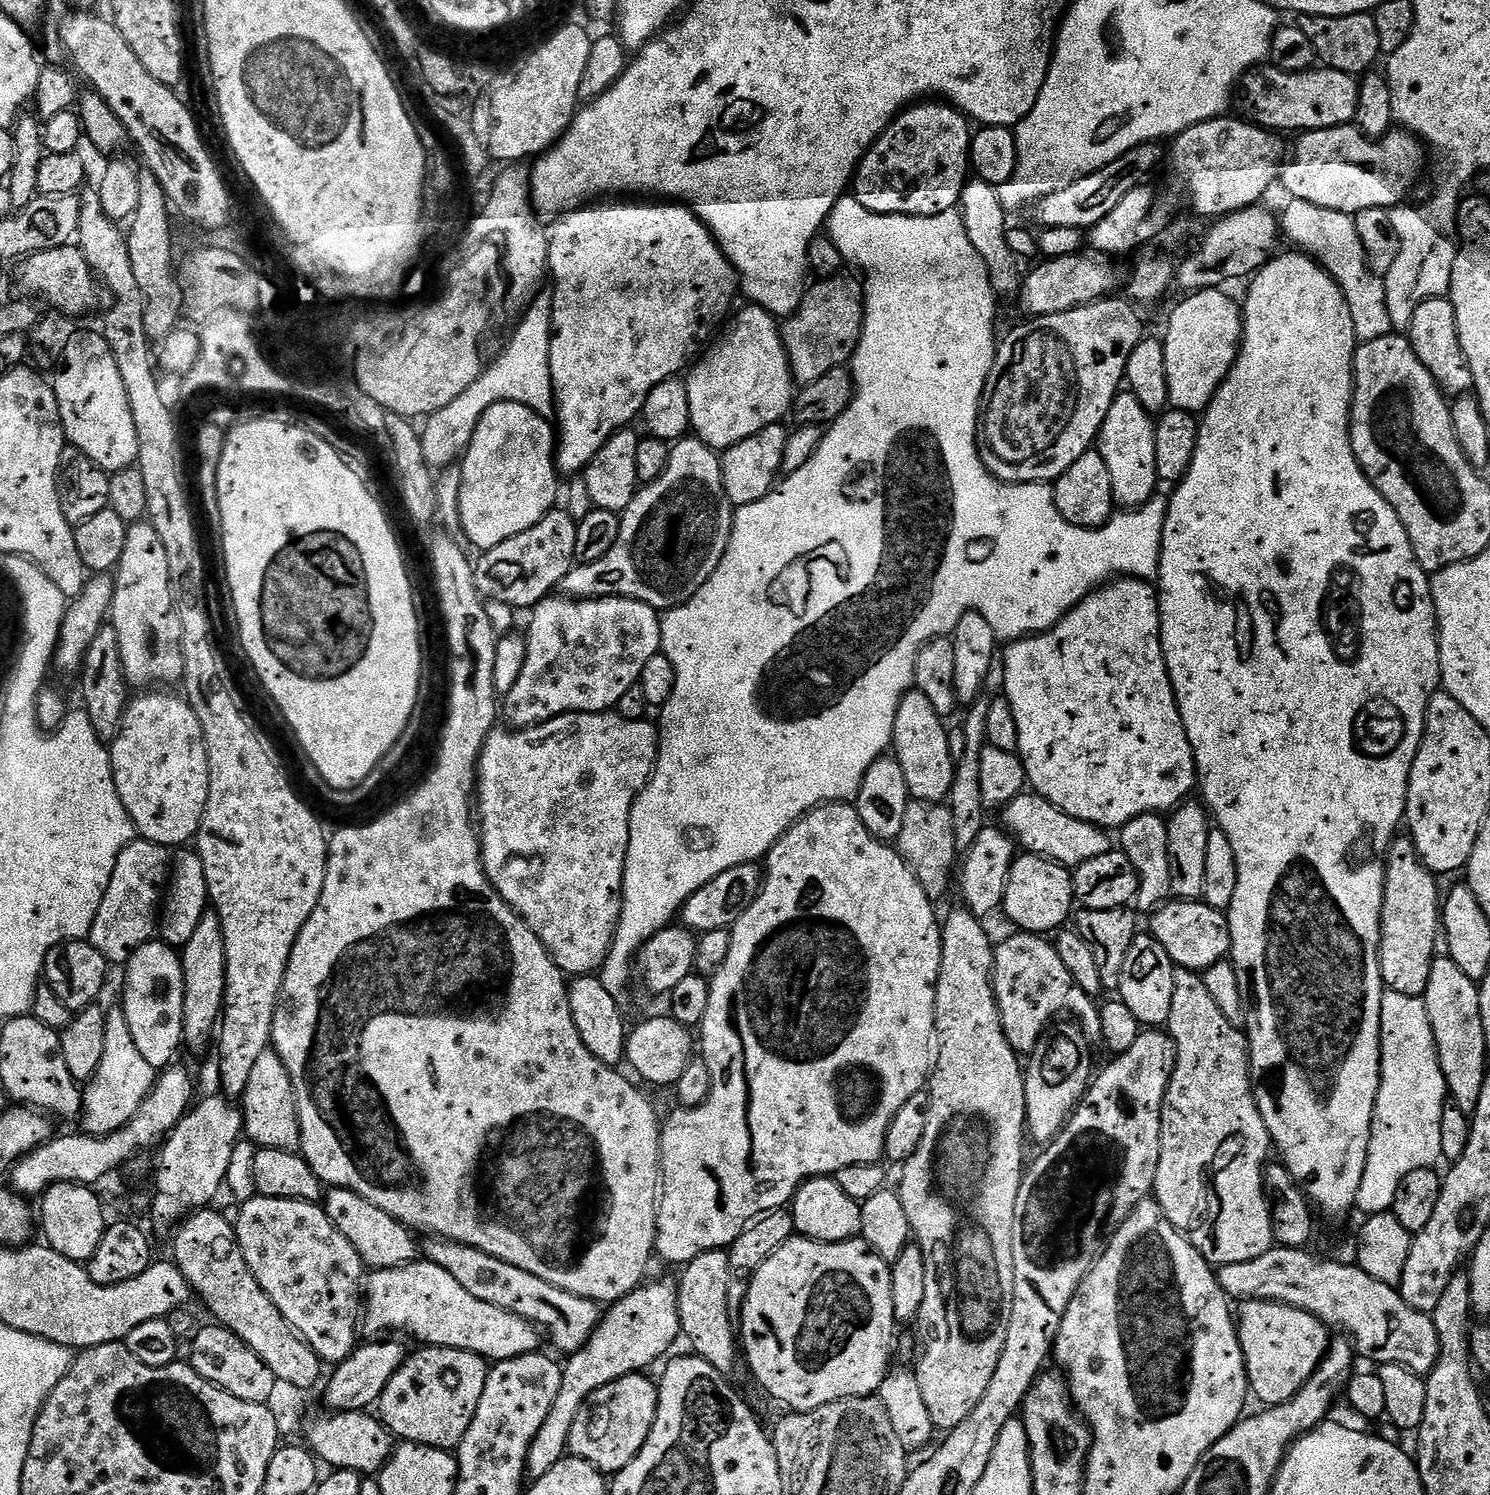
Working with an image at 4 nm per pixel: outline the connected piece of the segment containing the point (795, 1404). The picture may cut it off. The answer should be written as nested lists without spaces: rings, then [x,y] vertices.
[[[793,1238],[788,1240],[752,1275],[748,1281],[748,1293],[744,1299],[744,1309],[738,1313],[738,1336],[742,1341],[742,1356],[748,1359],[748,1368],[756,1375],[756,1380],[776,1400],[781,1400],[792,1412],[818,1410],[830,1402],[855,1396],[875,1396],[880,1391],[882,1382],[888,1377],[892,1360],[892,1339],[896,1336],[898,1321],[894,1314],[894,1294],[890,1290],[892,1269],[889,1261],[884,1260],[863,1238],[843,1240],[837,1244],[823,1244],[817,1240]]]

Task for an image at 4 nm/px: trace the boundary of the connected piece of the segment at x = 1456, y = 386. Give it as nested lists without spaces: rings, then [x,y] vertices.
[[[1436,296],[1433,300],[1422,302],[1418,310],[1414,310],[1414,318],[1410,329],[1410,339],[1414,346],[1414,354],[1422,361],[1422,366],[1434,374],[1434,382],[1449,398],[1469,395],[1474,389],[1474,374],[1470,374],[1470,366],[1466,354],[1462,354],[1462,342],[1458,334],[1458,318],[1454,318],[1454,306],[1451,299]]]

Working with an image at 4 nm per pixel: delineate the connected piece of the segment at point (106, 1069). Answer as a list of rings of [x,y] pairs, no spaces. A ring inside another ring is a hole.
[[[109,1007],[107,1013],[106,1051],[102,1053],[102,1062],[98,1062],[98,1070],[94,1070],[82,1088],[83,1131],[90,1136],[105,1136],[126,1126],[126,1122],[140,1112],[142,1102],[152,1092],[158,1079],[158,1070],[142,1058],[130,1034],[123,1007]]]

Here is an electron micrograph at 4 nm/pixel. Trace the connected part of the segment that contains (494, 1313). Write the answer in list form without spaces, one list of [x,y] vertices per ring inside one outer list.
[[[417,1258],[411,1264],[403,1264],[397,1268],[377,1268],[367,1277],[366,1280],[366,1303],[362,1308],[362,1328],[369,1333],[369,1337],[376,1338],[381,1334],[400,1334],[396,1332],[408,1331],[410,1335],[417,1336],[420,1342],[428,1346],[435,1346],[437,1348],[457,1348],[458,1350],[466,1350],[473,1352],[479,1356],[483,1356],[489,1362],[497,1362],[502,1360],[509,1360],[510,1358],[518,1358],[522,1355],[530,1355],[535,1353],[541,1346],[540,1336],[542,1340],[541,1329],[537,1328],[531,1320],[523,1320],[518,1314],[510,1314],[510,1310],[502,1310],[498,1306],[490,1306],[490,1302],[482,1302],[478,1298],[474,1298],[474,1294],[469,1294],[462,1285],[453,1278],[451,1274],[446,1274],[446,1270],[442,1270],[442,1266],[438,1266],[435,1262],[427,1258]]]

